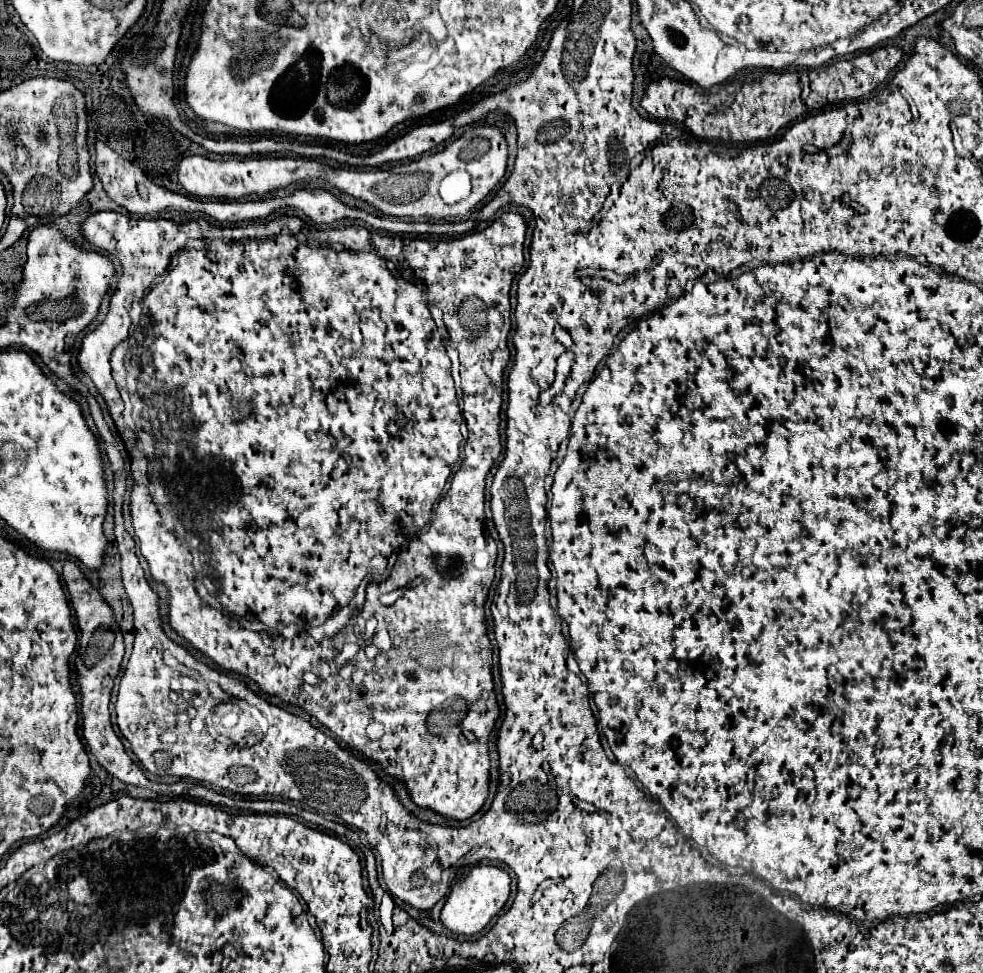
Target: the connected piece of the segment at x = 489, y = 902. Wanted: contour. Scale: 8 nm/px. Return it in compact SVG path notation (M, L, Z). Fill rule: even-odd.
M477 864L473 866L463 880L455 882L443 910L441 910L441 922L455 934L463 934L463 936L471 936L481 932L491 918L505 906L507 898L509 898L509 886L511 886L511 878L503 868L497 866L489 866L489 864Z

